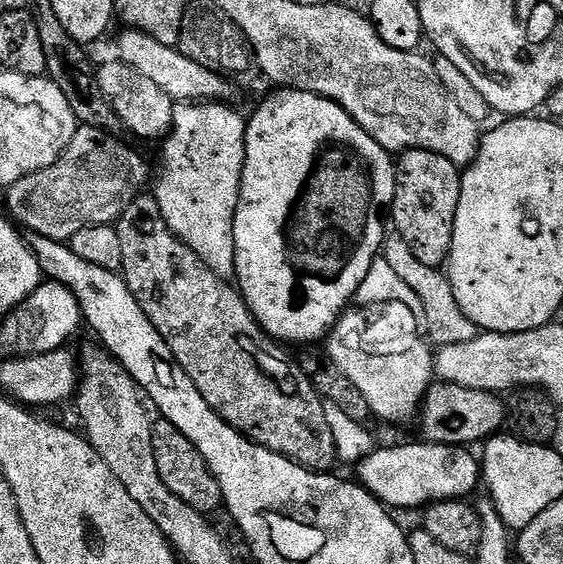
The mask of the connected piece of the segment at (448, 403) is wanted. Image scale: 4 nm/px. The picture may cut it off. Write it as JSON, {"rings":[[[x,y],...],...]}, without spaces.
{"rings":[[[435,381],[426,393],[426,401],[423,402],[420,411],[421,437],[427,442],[463,448],[473,447],[473,442],[485,443],[501,431],[498,429],[506,420],[508,422],[506,406],[498,398],[501,397],[497,393],[488,390],[464,388],[460,384]]]}

